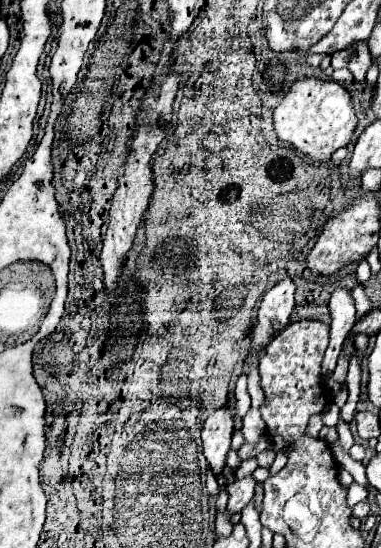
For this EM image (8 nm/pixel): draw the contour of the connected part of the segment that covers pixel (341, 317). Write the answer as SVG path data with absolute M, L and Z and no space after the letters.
M345 287L335 289L329 299L329 311L331 311L331 341L325 351L325 359L323 359L325 377L329 377L333 373L341 345L343 345L347 333L351 331L351 327L355 325L357 311L355 311L355 299L353 299L351 291Z

